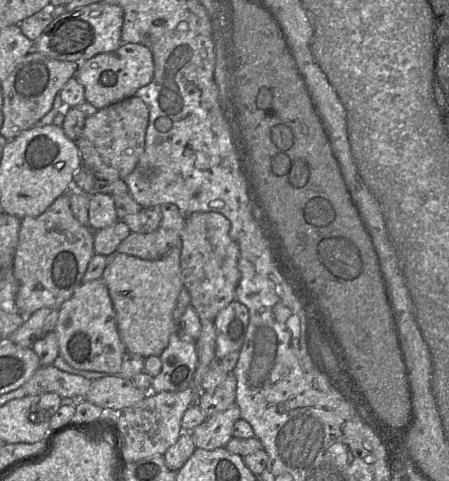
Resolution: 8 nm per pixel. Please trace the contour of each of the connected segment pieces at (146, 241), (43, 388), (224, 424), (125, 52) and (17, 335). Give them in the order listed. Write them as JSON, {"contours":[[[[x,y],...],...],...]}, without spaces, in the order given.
{"contours":[[[[171,203],[159,206],[162,214],[160,226],[150,233],[131,232],[117,247],[117,252],[144,260],[157,260],[173,247],[182,247],[182,231],[186,216]]],[[[54,365],[41,366],[32,377],[23,384],[27,395],[56,392],[62,398],[83,398],[91,387],[92,381],[63,371]]],[[[236,403],[209,416],[192,431],[195,446],[208,450],[226,446],[233,437],[234,424],[240,417],[240,408]]],[[[122,43],[111,52],[98,54],[79,63],[76,78],[84,87],[85,99],[97,109],[108,107],[136,95],[154,76],[154,60],[150,49],[136,43]]],[[[43,307],[26,315],[23,324],[9,337],[9,340],[22,347],[32,347],[33,343],[55,330],[59,310],[51,307]]]]}

